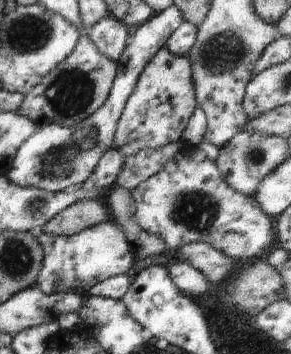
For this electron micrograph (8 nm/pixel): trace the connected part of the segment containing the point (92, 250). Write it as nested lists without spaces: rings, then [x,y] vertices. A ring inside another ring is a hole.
[[[113,219],[82,229],[73,235],[54,236],[36,233],[36,238],[44,253],[36,288],[46,294],[65,292],[82,296],[89,288],[107,278],[126,275],[132,266],[130,245]]]

